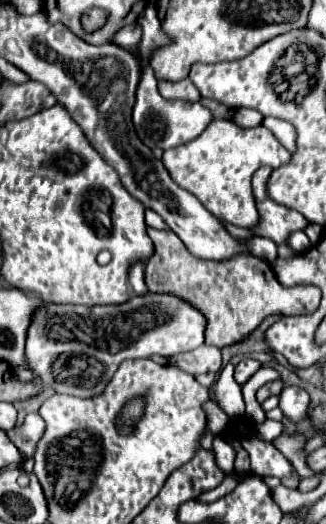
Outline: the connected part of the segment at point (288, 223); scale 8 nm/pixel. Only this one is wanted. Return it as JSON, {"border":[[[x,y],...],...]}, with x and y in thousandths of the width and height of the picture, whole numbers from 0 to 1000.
{"border":[[[801,319],[776,334],[776,361],[782,361],[782,380],[788,380],[788,403],[794,403],[794,426],[770,433],[776,448],[837,456],[850,468],[862,468],[899,441],[936,437],[948,422],[923,414],[923,406],[850,391],[837,380],[825,380],[813,349],[825,342],[837,323]]]}

